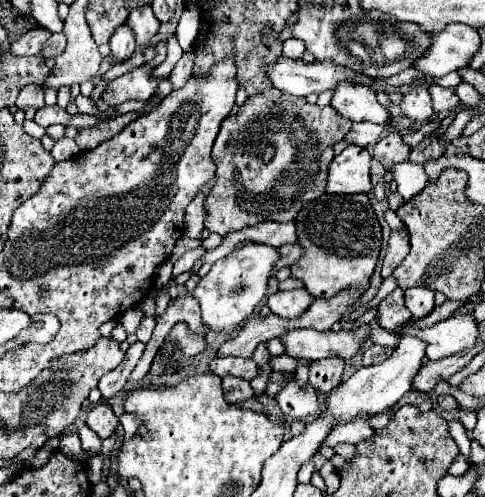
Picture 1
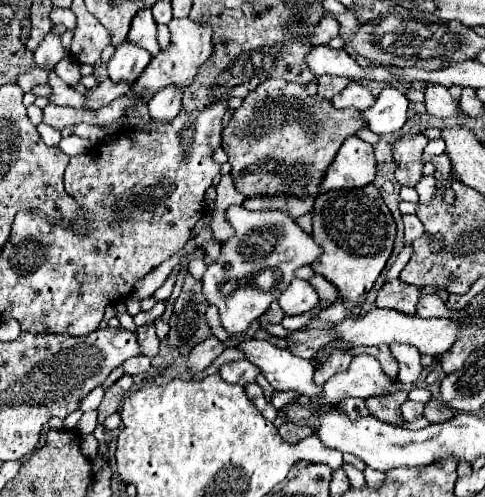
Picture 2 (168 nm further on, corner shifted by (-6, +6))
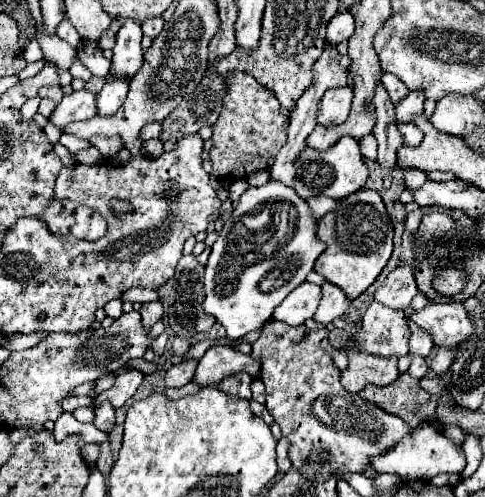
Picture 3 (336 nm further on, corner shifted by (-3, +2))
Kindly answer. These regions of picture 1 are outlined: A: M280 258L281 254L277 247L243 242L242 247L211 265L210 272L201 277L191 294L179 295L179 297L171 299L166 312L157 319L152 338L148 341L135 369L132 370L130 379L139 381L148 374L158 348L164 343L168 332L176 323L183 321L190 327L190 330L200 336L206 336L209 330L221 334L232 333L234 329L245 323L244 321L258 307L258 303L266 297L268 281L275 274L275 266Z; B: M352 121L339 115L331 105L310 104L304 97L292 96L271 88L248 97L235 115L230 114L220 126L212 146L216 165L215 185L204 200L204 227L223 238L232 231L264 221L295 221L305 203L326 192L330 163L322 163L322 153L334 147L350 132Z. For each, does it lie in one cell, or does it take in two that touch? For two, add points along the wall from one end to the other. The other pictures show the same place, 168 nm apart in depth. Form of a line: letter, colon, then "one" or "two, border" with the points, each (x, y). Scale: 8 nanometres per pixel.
A: two, border (191, 293), (200, 307), (201, 323), (208, 330)
B: one

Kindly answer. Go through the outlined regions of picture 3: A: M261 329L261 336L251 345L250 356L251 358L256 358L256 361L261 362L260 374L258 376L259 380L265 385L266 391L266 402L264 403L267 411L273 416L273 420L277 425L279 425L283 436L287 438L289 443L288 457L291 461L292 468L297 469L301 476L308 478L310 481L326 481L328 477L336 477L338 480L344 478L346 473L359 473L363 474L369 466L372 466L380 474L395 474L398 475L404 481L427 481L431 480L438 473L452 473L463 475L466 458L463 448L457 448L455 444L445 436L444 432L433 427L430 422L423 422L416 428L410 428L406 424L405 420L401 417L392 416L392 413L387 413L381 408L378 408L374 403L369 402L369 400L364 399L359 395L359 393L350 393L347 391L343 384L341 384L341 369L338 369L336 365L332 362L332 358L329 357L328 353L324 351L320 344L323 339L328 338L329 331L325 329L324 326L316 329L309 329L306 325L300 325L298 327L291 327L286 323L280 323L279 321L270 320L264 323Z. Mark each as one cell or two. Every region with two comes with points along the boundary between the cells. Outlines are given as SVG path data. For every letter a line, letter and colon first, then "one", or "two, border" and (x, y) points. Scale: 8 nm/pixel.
A: two, border (414, 429), (393, 446), (373, 457), (369, 461), (371, 465)

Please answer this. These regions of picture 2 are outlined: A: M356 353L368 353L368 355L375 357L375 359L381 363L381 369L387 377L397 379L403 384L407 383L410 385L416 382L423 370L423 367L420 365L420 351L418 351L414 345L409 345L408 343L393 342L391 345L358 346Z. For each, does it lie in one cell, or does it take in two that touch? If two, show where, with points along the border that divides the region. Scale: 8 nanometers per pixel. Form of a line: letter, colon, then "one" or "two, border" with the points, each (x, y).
A: two, border (389, 345), (388, 348), (393, 361), (397, 365), (396, 378)

